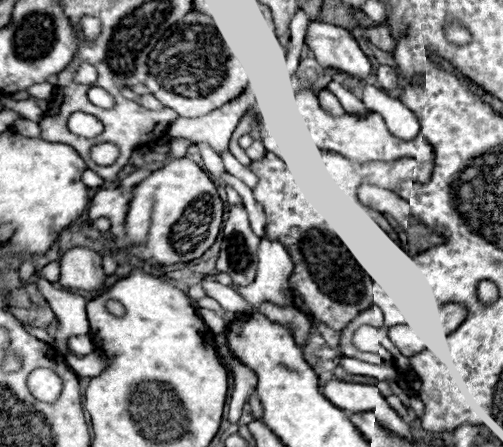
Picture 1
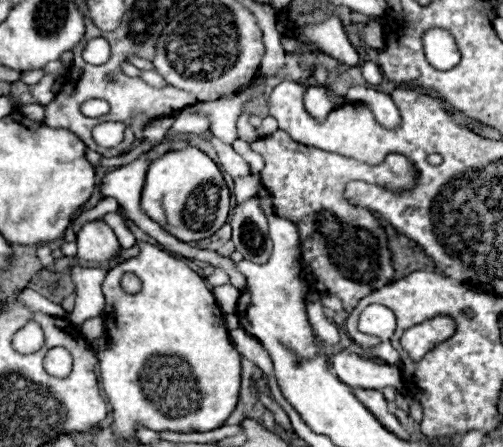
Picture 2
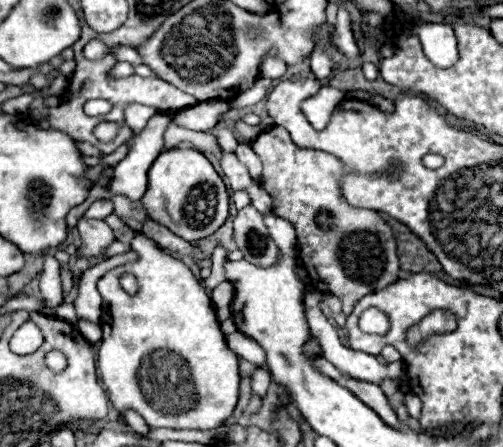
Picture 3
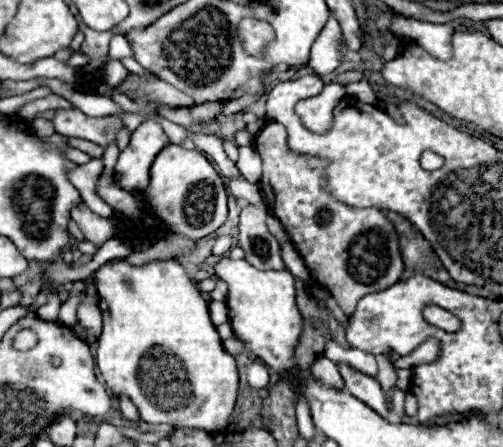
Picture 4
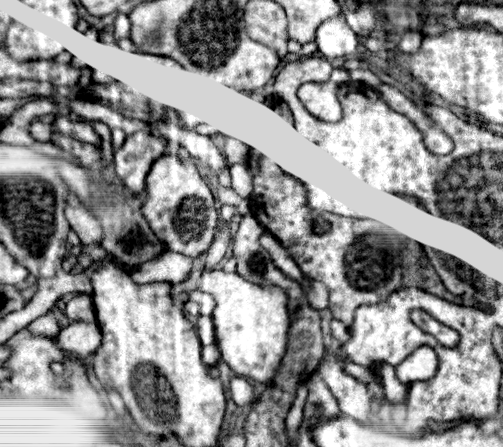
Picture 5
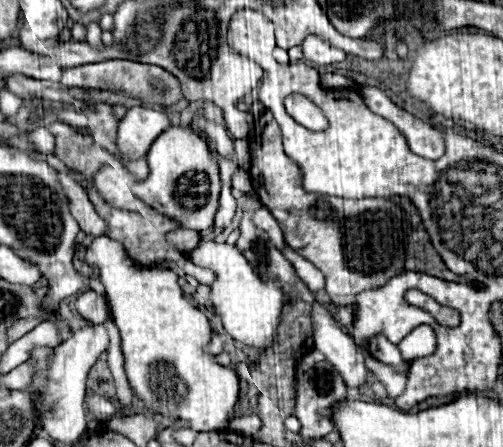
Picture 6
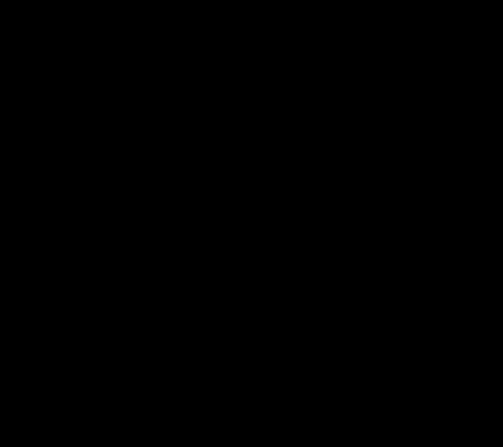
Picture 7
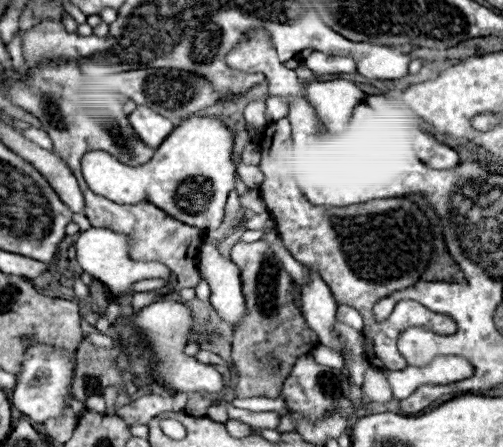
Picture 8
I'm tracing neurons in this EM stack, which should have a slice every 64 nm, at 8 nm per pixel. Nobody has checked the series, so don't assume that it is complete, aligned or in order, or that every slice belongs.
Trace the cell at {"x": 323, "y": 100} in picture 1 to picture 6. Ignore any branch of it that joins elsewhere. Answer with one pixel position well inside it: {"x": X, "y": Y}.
{"x": 306, "y": 113}

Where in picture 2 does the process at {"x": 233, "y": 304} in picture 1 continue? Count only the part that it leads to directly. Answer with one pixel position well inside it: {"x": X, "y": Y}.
{"x": 125, "y": 185}

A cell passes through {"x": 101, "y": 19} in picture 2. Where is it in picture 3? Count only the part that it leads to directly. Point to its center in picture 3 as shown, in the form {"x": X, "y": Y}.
{"x": 105, "y": 12}

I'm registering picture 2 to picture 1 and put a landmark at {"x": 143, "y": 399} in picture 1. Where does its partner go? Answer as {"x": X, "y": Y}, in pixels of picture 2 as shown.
{"x": 160, "y": 377}

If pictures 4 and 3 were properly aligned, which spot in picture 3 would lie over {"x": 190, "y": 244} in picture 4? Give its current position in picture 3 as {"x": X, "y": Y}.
{"x": 190, "y": 244}

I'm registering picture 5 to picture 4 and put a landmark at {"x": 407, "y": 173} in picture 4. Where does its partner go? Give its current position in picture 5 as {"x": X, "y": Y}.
{"x": 414, "y": 159}

